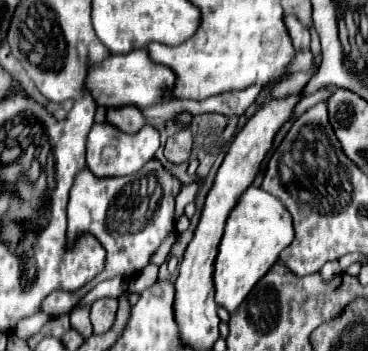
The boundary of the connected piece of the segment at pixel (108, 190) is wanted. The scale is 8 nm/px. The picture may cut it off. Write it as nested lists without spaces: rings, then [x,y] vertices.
[[[156,158],[146,162],[142,170],[122,178],[94,178],[90,170],[86,168],[80,170],[76,174],[68,204],[68,232],[72,240],[80,232],[94,234],[108,252],[106,266],[92,282],[88,282],[76,292],[64,292],[64,290],[52,292],[44,300],[42,310],[54,316],[68,314],[78,302],[78,298],[82,298],[98,282],[116,276],[136,278],[150,264],[150,258],[158,250],[158,246],[174,232],[174,208],[180,188],[182,182],[176,176],[172,176]]]

